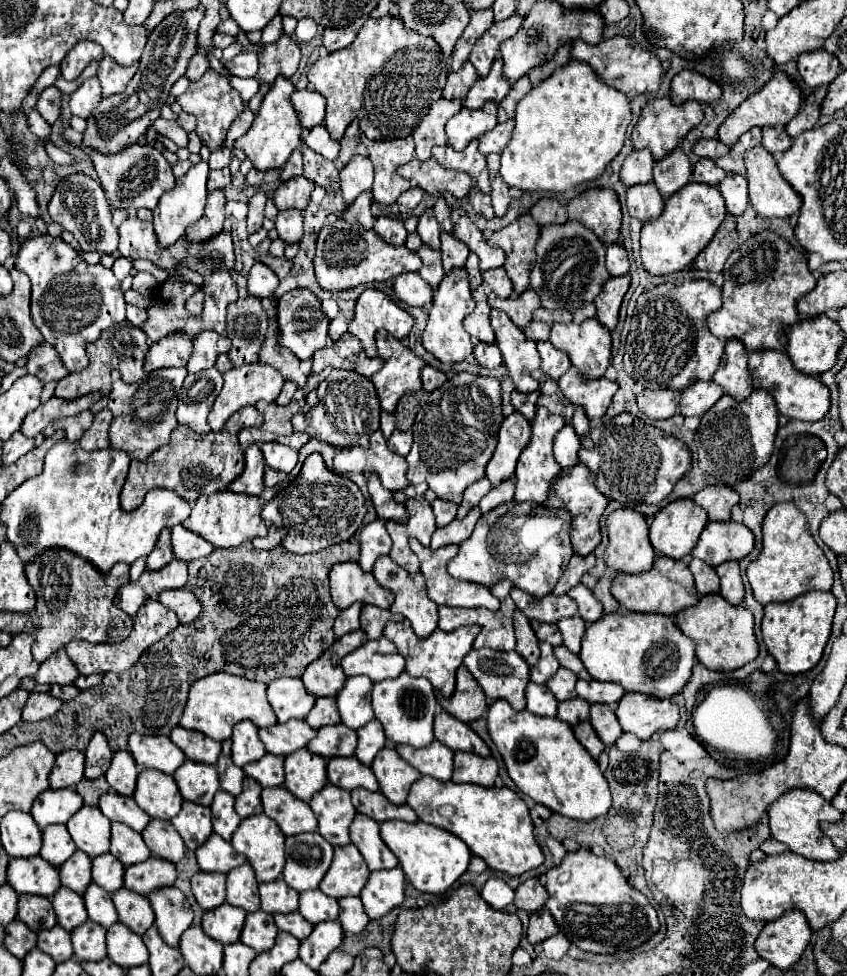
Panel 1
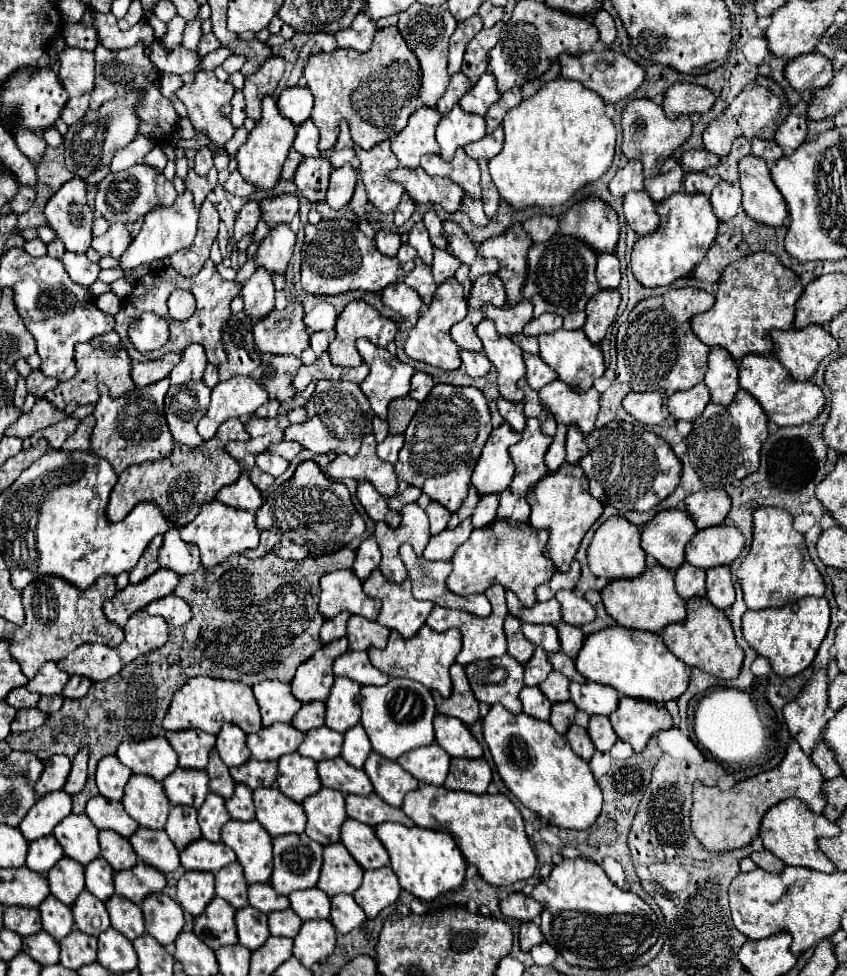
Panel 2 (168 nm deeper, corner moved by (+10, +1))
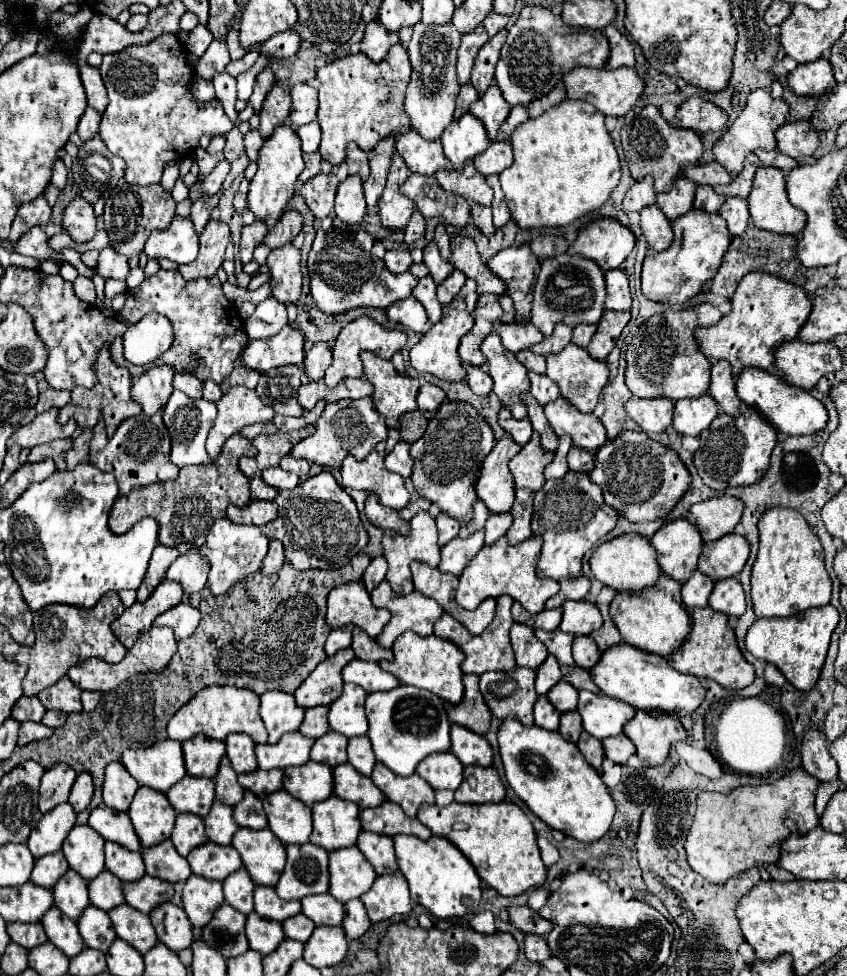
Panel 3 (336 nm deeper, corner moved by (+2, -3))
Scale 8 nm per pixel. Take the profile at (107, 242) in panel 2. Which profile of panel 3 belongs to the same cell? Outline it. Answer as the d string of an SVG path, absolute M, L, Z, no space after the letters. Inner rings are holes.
M107 246L101 250L99 254L99 264L97 264L97 272L103 278L119 278L125 280L129 274L129 266L127 266L127 258L117 252L115 248Z

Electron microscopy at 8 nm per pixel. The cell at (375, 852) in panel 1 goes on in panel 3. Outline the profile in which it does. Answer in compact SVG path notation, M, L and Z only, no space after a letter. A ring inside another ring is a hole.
M361 830L357 838L357 848L371 862L377 874L393 874L397 870L393 840L389 836Z

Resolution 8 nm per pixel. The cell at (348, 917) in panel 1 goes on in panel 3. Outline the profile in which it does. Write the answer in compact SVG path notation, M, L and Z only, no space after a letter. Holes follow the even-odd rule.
M349 900L349 902L343 904L343 908L345 908L345 918L343 918L345 936L349 940L361 938L371 926L371 920L367 916L367 910L365 910L363 902L361 900Z

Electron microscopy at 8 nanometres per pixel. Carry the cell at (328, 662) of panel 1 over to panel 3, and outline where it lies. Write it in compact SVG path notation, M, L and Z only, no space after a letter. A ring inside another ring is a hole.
M351 648L339 650L335 656L325 658L309 676L307 680L295 690L295 700L303 708L311 706L329 706L333 704L343 688L341 670L347 662L355 658Z

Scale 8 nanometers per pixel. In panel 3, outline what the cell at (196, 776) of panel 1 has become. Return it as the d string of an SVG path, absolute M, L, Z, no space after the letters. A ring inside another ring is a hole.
M185 776L167 792L167 798L175 812L193 812L205 818L215 800L215 782L211 778Z

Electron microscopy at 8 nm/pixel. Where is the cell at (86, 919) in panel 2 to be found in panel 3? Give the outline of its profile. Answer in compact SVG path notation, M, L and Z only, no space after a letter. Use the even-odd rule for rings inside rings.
M89 904L85 908L81 918L77 920L77 926L79 926L79 932L85 940L85 946L101 950L101 952L107 952L111 942L117 938L107 912L99 910L93 904Z

